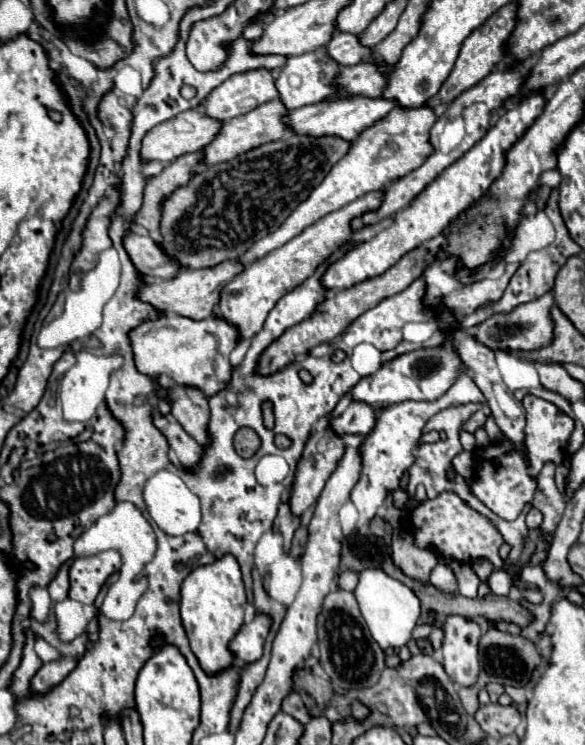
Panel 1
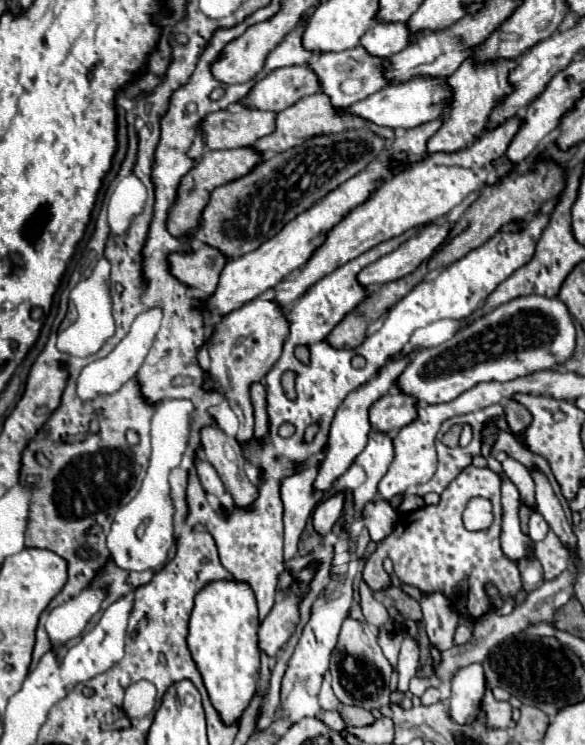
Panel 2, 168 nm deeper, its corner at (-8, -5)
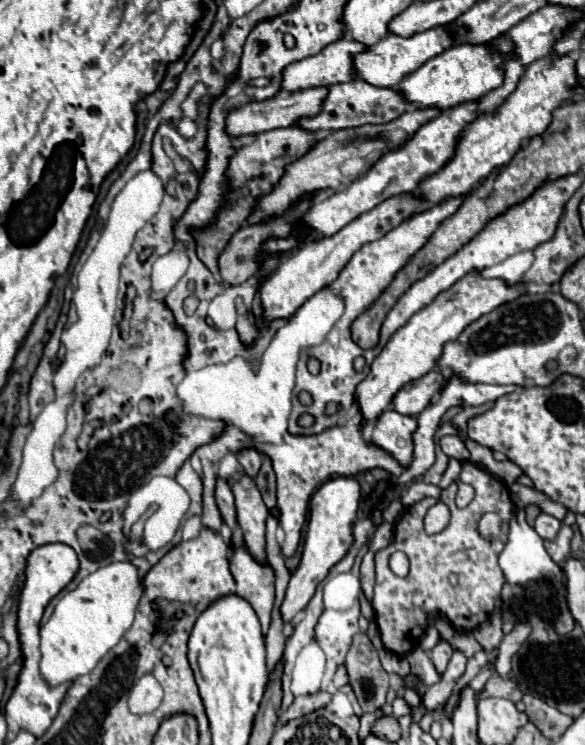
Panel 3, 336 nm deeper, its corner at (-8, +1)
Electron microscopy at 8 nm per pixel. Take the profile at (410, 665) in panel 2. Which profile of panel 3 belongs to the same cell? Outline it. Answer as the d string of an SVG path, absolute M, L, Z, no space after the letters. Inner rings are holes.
M397 696L391 704L391 714L395 718L401 718L401 716L409 716L413 712L413 708L405 702L405 698Z

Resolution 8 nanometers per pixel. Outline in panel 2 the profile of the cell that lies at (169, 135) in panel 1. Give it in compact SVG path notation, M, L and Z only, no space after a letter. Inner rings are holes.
M241 106L238 112L219 110L215 114L209 114L203 122L203 128L207 132L207 146L211 150L253 146L259 138L275 130L275 120L275 112L257 108L251 110Z

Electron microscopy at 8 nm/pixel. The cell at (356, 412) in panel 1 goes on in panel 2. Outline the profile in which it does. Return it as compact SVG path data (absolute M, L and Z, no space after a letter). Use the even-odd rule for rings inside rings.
M393 390L385 394L381 400L377 400L375 406L371 406L369 418L375 430L395 434L397 430L401 430L417 418L415 398L411 394Z

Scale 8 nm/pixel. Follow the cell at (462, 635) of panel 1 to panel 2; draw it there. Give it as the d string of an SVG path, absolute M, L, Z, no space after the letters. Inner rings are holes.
M471 664L451 680L449 712L457 724L475 724L485 692L485 674L481 664Z

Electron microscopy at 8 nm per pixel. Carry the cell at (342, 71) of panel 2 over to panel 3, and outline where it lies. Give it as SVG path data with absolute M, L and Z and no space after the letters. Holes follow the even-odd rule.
M445 26L431 28L431 30L415 34L411 38L401 38L401 36L389 34L383 40L379 40L377 44L367 46L363 52L357 52L353 56L353 74L359 80L365 80L371 86L377 86L377 88L395 88L407 74L411 74L415 68L419 68L427 60L435 58L439 52L451 48L453 42L455 42L453 34Z

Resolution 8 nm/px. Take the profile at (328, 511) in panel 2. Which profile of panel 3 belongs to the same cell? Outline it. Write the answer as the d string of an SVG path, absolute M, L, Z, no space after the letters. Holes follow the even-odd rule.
M345 476L331 478L313 494L309 504L309 524L301 552L301 562L297 570L291 574L285 600L281 604L283 624L289 624L297 616L297 612L301 612L309 604L309 600L313 598L313 588L317 588L317 584L327 576L329 568L335 566L347 554L349 546L353 544L351 526L357 516L357 508L359 508L359 484L355 482L355 478Z

